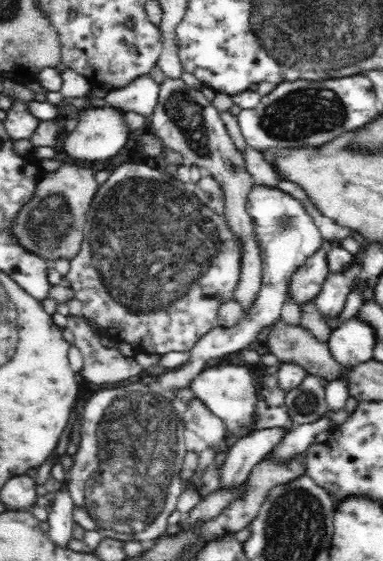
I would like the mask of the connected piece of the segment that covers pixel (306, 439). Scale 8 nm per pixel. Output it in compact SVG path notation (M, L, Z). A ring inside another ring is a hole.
M326 415L312 424L294 424L291 431L286 433L272 450L273 456L277 460L288 460L294 454L303 454L308 446L314 444L314 437L326 431L328 424L330 424L330 419Z

